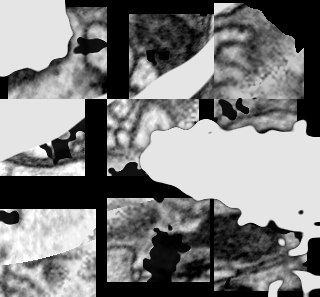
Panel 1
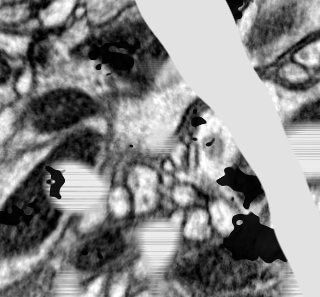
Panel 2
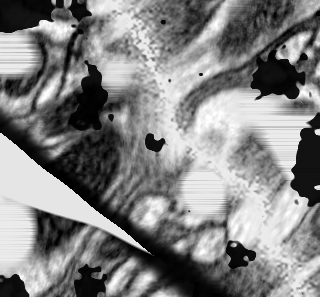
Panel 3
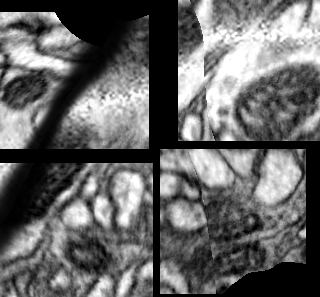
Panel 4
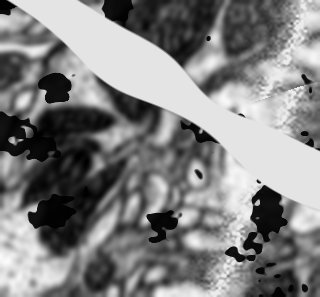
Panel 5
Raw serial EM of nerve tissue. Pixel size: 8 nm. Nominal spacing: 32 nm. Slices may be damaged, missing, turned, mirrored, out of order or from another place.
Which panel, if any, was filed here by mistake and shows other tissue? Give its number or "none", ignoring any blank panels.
none

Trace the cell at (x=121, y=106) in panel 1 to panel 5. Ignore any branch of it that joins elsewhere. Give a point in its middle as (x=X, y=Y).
(x=186, y=218)

